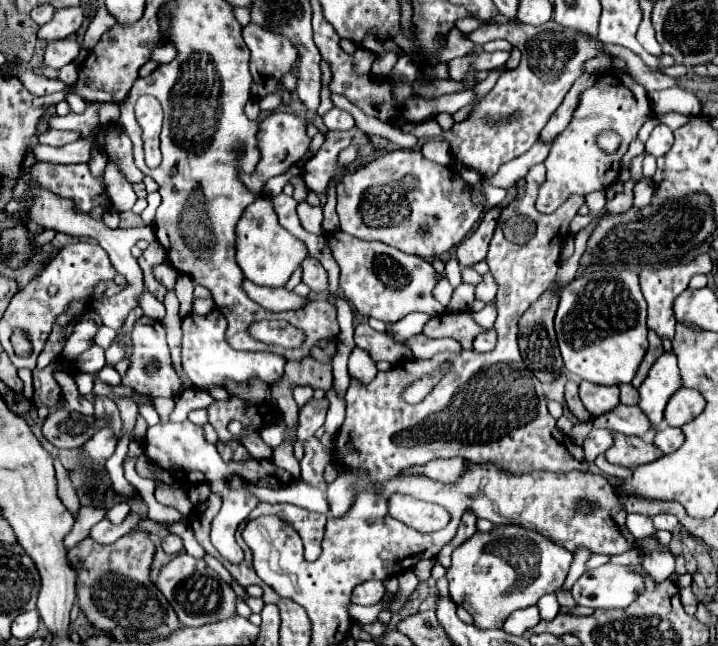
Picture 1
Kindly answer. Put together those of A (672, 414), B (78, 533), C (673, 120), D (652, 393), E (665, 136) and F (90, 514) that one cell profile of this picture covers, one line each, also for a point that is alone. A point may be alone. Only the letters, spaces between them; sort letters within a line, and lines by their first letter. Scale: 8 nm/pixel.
A
B F
C
D
E

